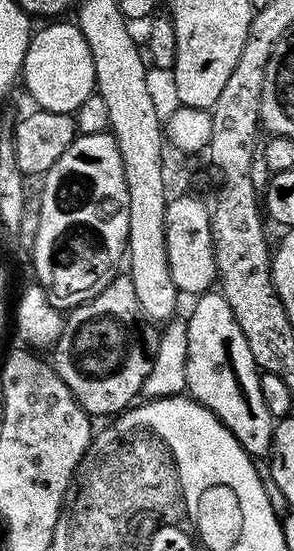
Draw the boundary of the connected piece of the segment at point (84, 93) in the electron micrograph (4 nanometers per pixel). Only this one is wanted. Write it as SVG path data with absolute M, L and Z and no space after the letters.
M63 19L47 23L44 29L34 30L23 60L21 85L40 109L74 114L85 99L96 92L93 55L78 24L66 25Z

